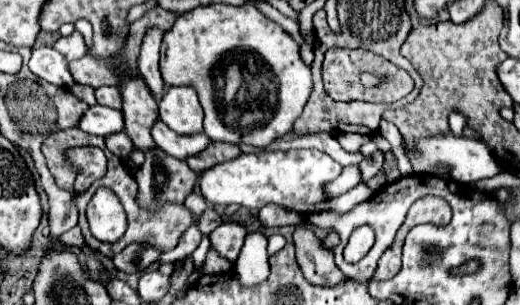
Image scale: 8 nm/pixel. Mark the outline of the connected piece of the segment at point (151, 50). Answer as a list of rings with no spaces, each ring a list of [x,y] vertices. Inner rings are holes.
[[[147,28],[145,36],[143,36],[143,42],[141,42],[139,60],[137,60],[139,74],[143,76],[145,84],[149,86],[149,90],[153,92],[153,96],[155,96],[157,100],[161,98],[163,88],[165,88],[165,84],[163,84],[163,80],[161,80],[161,74],[159,74],[159,66],[157,66],[163,34],[165,34],[163,28]]]

